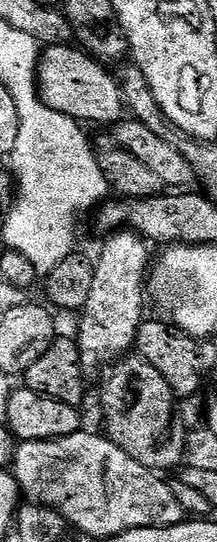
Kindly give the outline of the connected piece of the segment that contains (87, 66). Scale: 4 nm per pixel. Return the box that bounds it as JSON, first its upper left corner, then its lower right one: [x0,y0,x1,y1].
[38,46,121,125]

